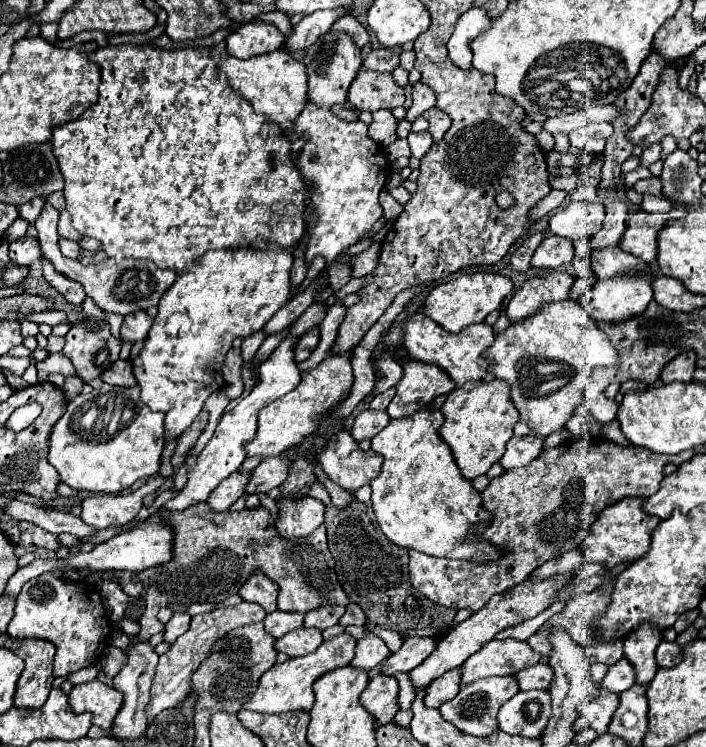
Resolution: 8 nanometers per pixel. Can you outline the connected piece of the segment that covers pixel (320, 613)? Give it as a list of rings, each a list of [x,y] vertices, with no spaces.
[[[323,605],[319,609],[313,609],[305,613],[305,627],[317,627],[317,629],[327,629],[331,625],[339,623],[339,617],[345,613],[345,607],[341,605]]]

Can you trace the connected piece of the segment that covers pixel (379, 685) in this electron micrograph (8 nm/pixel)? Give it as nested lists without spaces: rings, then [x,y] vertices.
[[[375,675],[369,681],[367,689],[361,693],[361,705],[369,709],[369,713],[377,719],[379,725],[387,725],[393,721],[395,713],[399,711],[397,691],[399,685],[393,677]]]

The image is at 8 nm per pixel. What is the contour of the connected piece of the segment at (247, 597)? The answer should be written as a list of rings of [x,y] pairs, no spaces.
[[[257,573],[253,575],[239,591],[239,595],[243,597],[243,601],[249,601],[249,603],[257,603],[261,605],[267,613],[273,613],[277,609],[277,593],[279,593],[279,587],[277,583],[273,583],[271,579],[267,579],[265,575]]]

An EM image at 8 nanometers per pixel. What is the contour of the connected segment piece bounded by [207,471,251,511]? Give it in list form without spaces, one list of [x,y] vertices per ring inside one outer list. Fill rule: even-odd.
[[[235,471],[233,475],[229,475],[209,497],[209,507],[213,511],[225,511],[229,509],[243,493],[245,493],[245,487],[249,483],[249,475],[251,471]]]

